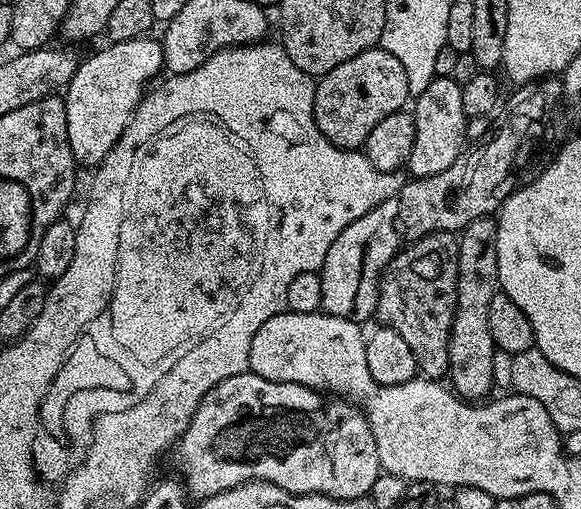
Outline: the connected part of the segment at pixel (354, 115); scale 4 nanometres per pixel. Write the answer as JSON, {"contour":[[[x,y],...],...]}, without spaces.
{"contour":[[[376,46],[357,54],[357,58],[349,58],[349,62],[341,62],[341,66],[333,66],[333,70],[318,77],[315,86],[315,121],[319,132],[325,134],[329,142],[339,148],[359,150],[366,145],[369,130],[373,130],[381,118],[404,111],[410,96],[409,82],[401,62],[397,62],[397,58],[393,58],[393,54],[381,46]]]}

